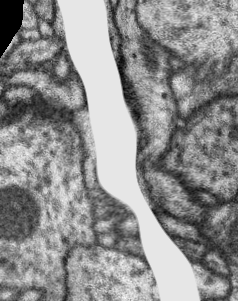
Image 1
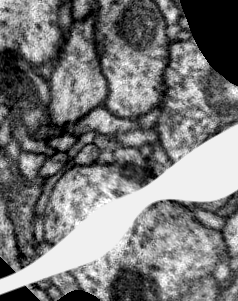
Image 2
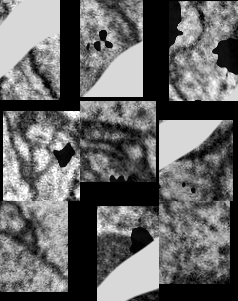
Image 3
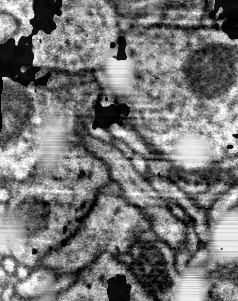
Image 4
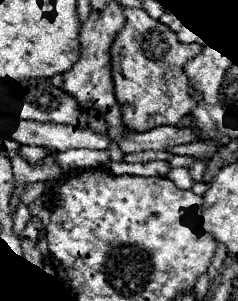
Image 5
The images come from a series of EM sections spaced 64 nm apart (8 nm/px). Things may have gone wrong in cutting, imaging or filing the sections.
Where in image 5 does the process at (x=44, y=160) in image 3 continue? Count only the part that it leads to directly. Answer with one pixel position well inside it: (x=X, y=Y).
(x=32, y=153)

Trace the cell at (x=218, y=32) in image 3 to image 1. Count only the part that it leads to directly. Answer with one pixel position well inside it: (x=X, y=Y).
(x=22, y=201)

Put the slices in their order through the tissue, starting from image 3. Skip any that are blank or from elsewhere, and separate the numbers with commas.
3, 1, 5, 4, 2

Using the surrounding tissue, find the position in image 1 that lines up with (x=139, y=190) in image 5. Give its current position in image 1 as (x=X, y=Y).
(x=67, y=193)

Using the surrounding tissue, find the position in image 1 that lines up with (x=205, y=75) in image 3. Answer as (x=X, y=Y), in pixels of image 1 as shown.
(x=69, y=212)

